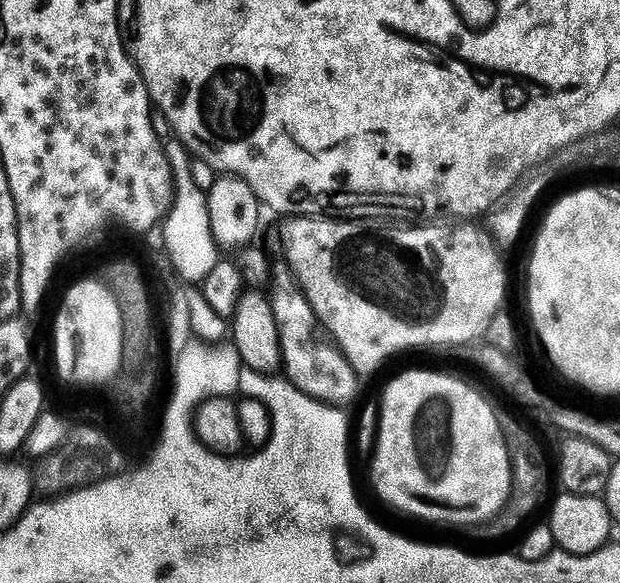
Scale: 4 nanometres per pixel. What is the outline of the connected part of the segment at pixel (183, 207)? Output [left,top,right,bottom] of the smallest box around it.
[164,138,220,286]

